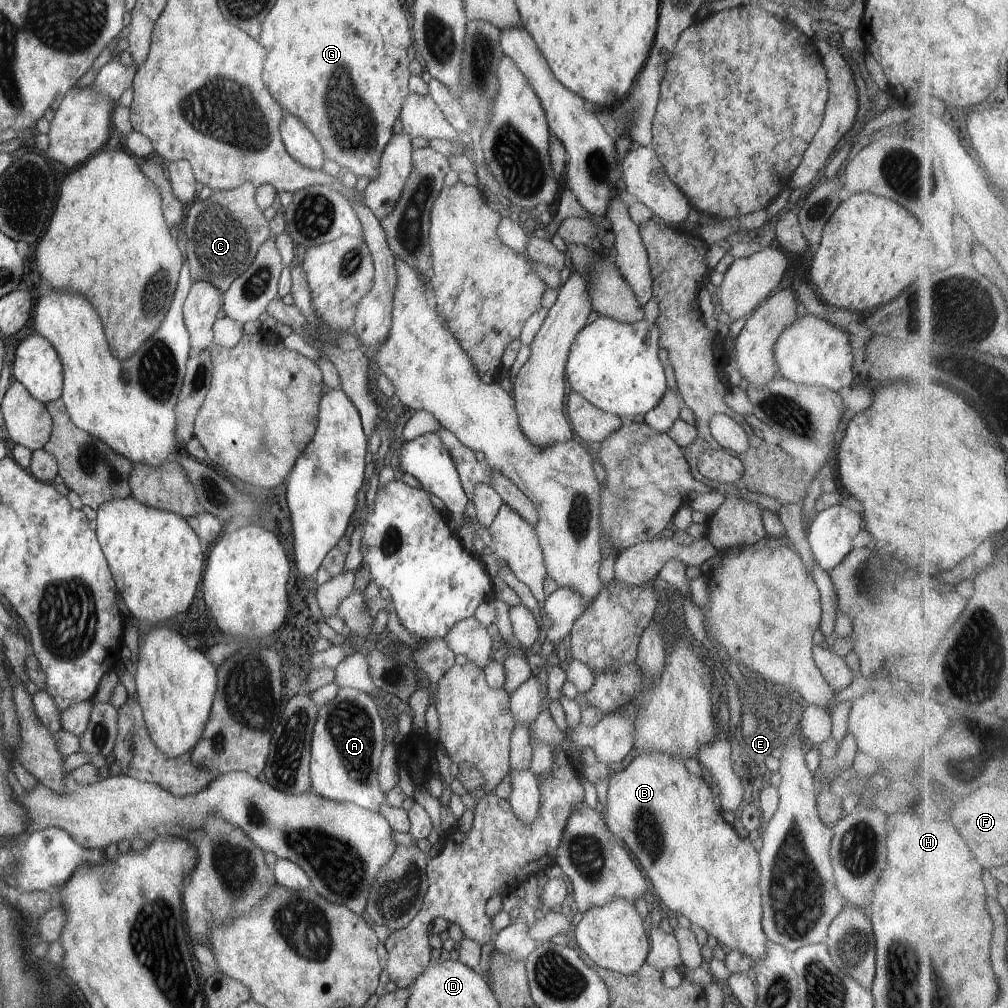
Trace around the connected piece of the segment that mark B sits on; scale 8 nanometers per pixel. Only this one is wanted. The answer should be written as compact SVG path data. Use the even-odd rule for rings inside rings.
M657 751L635 753L628 766L622 769L619 772L614 769L608 778L607 817L603 820L609 832L621 838L627 850L633 852L645 876L649 877L657 906L685 916L690 923L703 928L724 950L741 951L753 964L763 960L767 938L761 928L758 852L749 839L739 838L733 827L723 821L721 810L713 804L711 786L688 772L681 759Z

